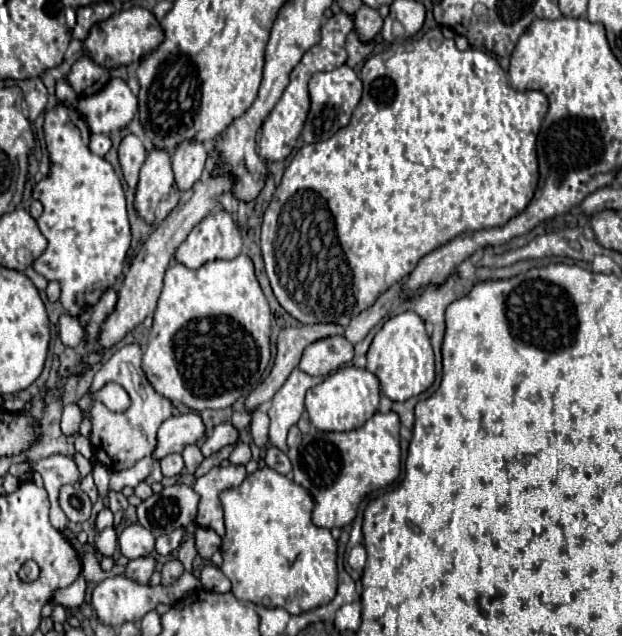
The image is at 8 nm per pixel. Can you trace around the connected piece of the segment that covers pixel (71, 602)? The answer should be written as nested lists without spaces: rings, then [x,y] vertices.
[[[80,575],[80,579],[76,579],[76,583],[72,583],[70,587],[64,587],[64,589],[56,589],[54,595],[52,595],[52,601],[56,605],[62,605],[64,609],[78,609],[84,601],[84,591],[86,591],[86,581],[84,577]]]

